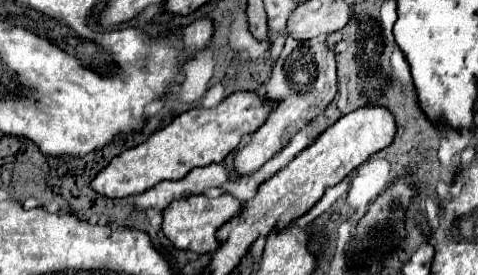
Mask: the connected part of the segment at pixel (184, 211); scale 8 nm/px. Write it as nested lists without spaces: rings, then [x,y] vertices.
[[[223,193],[217,199],[209,199],[203,195],[187,197],[181,201],[173,201],[167,209],[163,209],[161,229],[175,249],[189,249],[203,255],[217,249],[217,239],[215,239],[217,229],[223,223],[227,223],[235,213],[239,213],[239,209],[241,209],[241,203],[229,193]]]

